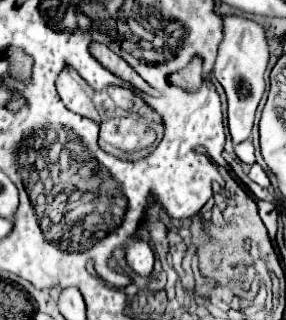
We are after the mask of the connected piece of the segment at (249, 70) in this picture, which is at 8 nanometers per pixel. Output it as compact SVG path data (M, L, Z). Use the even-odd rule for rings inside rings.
M224 16L224 40L218 48L218 58L212 74L226 90L228 130L234 146L248 140L252 134L254 114L266 88L266 82L264 82L266 64L268 64L268 44L264 40L264 28L248 18Z

